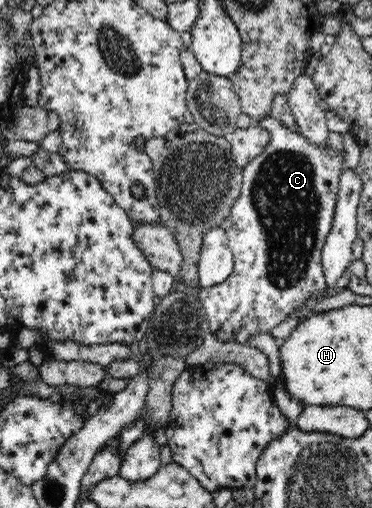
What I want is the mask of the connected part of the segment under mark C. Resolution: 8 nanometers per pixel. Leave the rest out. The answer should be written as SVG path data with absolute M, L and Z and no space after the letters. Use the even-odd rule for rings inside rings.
M263 115L253 122L267 130L269 143L253 161L243 169L239 197L231 207L231 227L226 230L228 247L234 256L231 275L214 287L201 288L197 297L208 319L209 333L219 342L247 345L256 335L268 333L285 322L294 310L299 310L305 299L316 291L327 289L322 271L322 253L326 235L331 229L334 209L338 198L338 183L343 156L330 146L317 147L291 127L285 127L272 115Z

